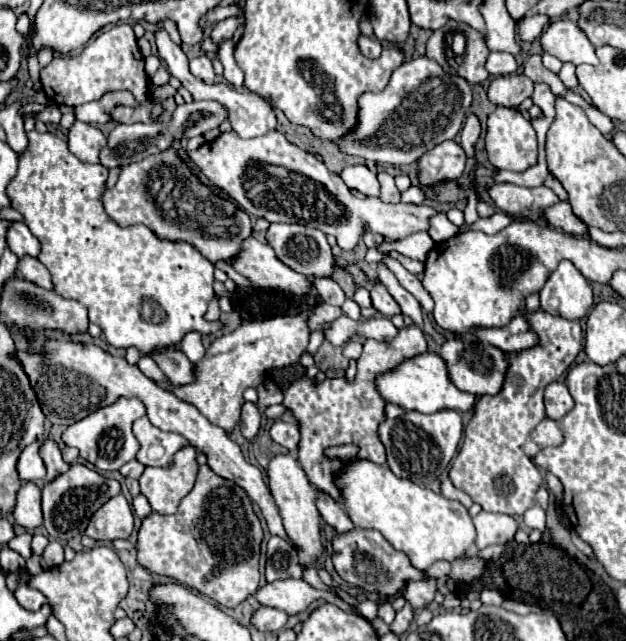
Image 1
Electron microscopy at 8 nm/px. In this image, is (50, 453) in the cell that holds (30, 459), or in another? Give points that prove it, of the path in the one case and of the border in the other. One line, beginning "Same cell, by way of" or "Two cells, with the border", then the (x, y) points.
Two cells, with the border (42, 440), (40, 455), (42, 456), (45, 468), (47, 469), (45, 482)

